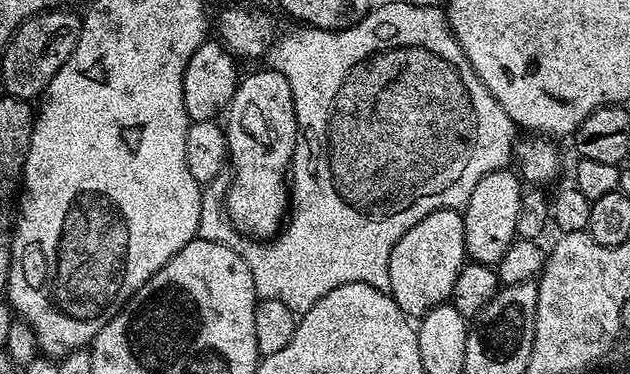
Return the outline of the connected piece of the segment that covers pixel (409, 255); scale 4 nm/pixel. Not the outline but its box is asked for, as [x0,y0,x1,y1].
[388,208,465,318]

